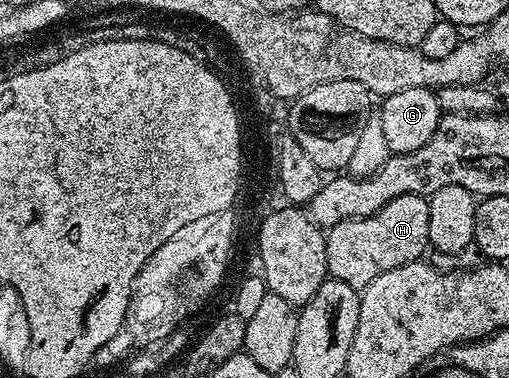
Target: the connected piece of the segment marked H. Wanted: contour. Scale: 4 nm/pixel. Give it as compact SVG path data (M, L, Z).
M415 194L391 198L383 210L367 218L351 218L339 222L325 232L328 275L339 282L347 282L347 286L363 290L371 286L379 274L387 274L387 270L399 270L399 266L418 263L431 248L430 226L428 199Z

